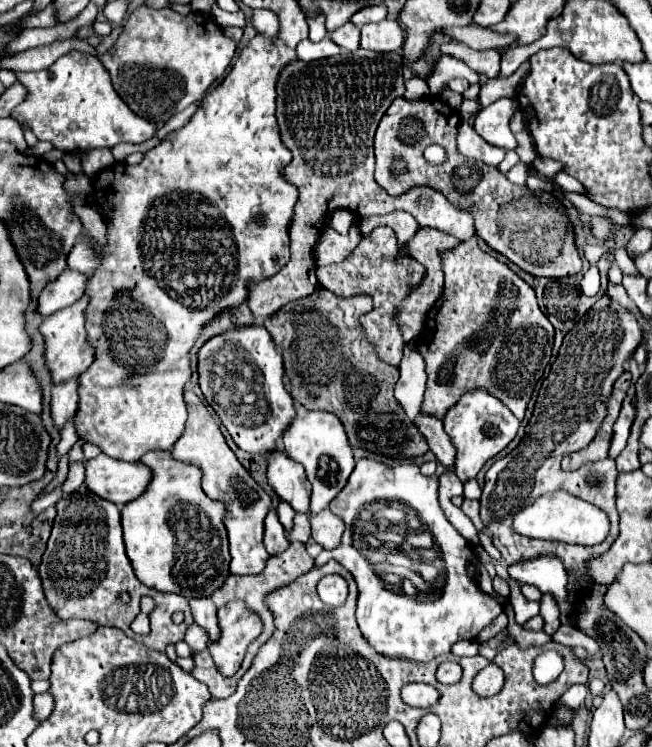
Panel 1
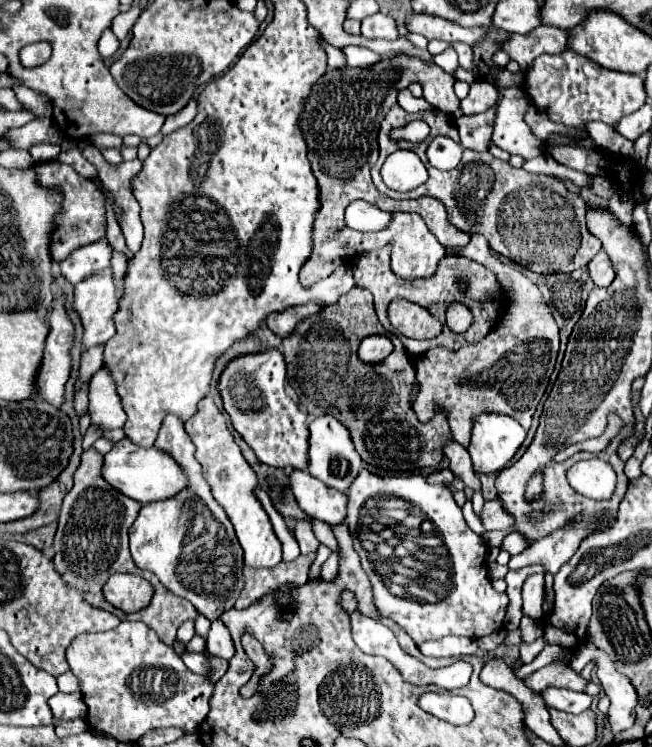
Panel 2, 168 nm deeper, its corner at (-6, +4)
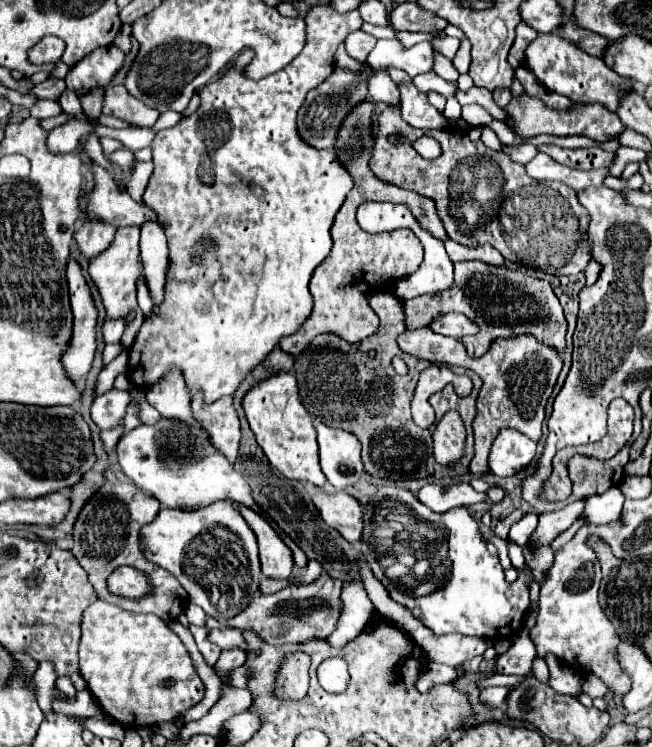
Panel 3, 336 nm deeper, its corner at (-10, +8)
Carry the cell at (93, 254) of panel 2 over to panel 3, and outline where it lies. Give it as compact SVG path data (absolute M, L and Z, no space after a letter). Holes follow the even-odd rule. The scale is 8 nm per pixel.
M87 219L83 223L83 227L75 233L75 239L83 251L85 257L93 259L97 253L101 253L103 249L107 249L115 237L117 227L113 227L111 223L99 221L99 219Z

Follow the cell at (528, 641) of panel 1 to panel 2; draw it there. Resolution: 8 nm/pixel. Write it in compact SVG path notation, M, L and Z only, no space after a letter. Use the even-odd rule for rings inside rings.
M537 637L537 639L531 641L531 643L521 643L521 659L523 659L525 663L531 663L531 661L543 651L545 645L547 645L547 639L545 639L545 637Z

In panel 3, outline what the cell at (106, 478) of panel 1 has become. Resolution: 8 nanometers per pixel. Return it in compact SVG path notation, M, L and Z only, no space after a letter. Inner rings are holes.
M159 417L155 425L139 425L137 429L125 433L117 443L117 457L123 473L145 493L151 493L161 505L171 509L199 509L207 507L215 501L231 501L237 505L251 507L263 515L278 532L283 535L281 539L289 549L293 551L293 559L297 567L307 565L305 553L287 537L277 524L258 505L255 505L251 497L251 487L247 481L233 469L233 465L215 449L209 435L201 425L189 425L179 419L167 419Z

